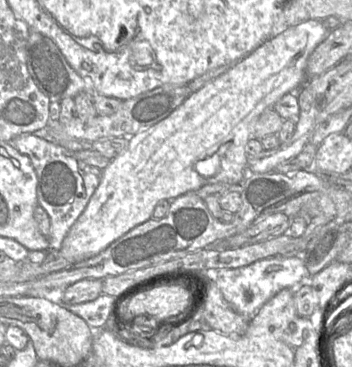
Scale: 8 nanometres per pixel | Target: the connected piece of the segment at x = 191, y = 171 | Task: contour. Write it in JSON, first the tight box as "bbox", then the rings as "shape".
{"bbox":[59,20,328,264],"shape":[[[308,20],[296,26],[289,27],[283,33],[265,41],[253,52],[236,62],[228,71],[208,82],[198,91],[191,93],[191,95],[165,119],[147,130],[138,132],[130,137],[124,137],[129,138],[127,148],[121,154],[110,160],[108,166],[102,170],[103,173],[100,184],[91,196],[86,208],[72,225],[62,242],[62,246],[59,250],[61,256],[64,257],[70,264],[75,264],[99,254],[128,231],[152,218],[156,205],[163,199],[173,200],[174,198],[189,191],[195,192],[207,184],[225,183],[230,186],[238,186],[247,174],[249,157],[246,153],[246,144],[250,139],[250,123],[255,117],[258,117],[265,110],[272,108],[282,96],[290,92],[297,92],[300,87],[304,85],[306,82],[306,66],[308,58],[315,48],[326,38],[328,33],[328,28],[325,26],[324,22],[320,20]]]}

